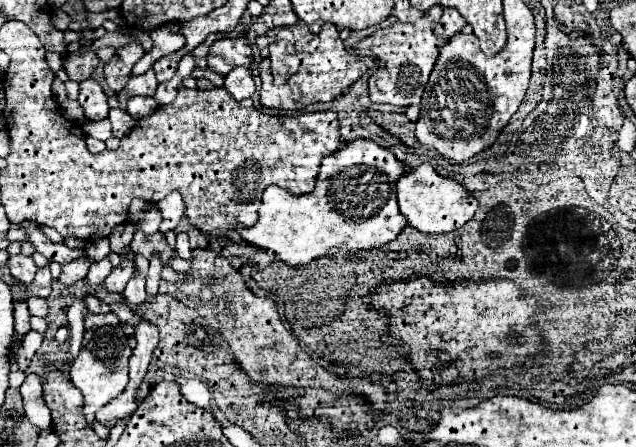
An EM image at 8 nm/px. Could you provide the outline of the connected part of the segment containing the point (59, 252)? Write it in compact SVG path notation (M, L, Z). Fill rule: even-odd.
M22 222L22 226L26 228L30 242L36 246L36 252L40 252L42 256L46 256L50 262L68 264L68 262L72 262L72 260L78 260L78 258L84 258L84 256L86 256L82 250L70 250L70 248L64 246L64 244L54 244L54 242L50 242L50 240L42 234L42 230L40 230L36 224L32 224L32 222Z

